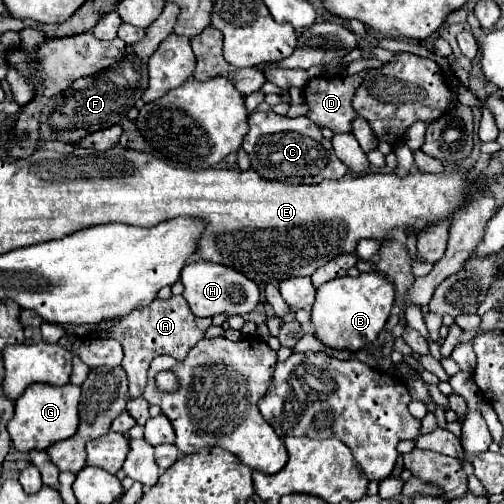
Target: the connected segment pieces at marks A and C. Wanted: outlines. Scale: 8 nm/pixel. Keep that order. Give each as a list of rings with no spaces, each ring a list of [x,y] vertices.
[[[170,296],[168,300],[156,298],[150,306],[146,308],[136,308],[130,314],[122,316],[120,320],[110,320],[108,324],[98,324],[98,326],[66,326],[70,334],[88,340],[88,338],[118,338],[118,342],[124,348],[124,364],[122,368],[126,370],[128,376],[128,392],[130,398],[136,398],[142,394],[144,384],[146,384],[146,372],[150,362],[160,356],[160,354],[170,354],[176,356],[176,360],[184,360],[188,348],[192,348],[206,332],[206,328],[212,324],[212,318],[198,318],[190,312],[184,296]]]
[[[254,112],[248,118],[248,124],[250,124],[250,132],[244,136],[242,148],[250,154],[252,168],[262,178],[284,180],[284,182],[292,182],[292,184],[318,184],[320,180],[326,180],[326,178],[338,180],[338,178],[342,178],[342,176],[348,174],[348,166],[338,160],[338,156],[336,156],[330,140],[322,136],[322,132],[318,130],[318,126],[308,116],[290,118],[290,116],[278,116],[274,112]]]

